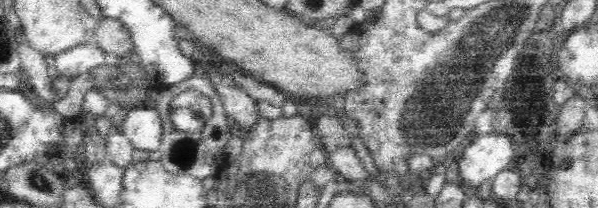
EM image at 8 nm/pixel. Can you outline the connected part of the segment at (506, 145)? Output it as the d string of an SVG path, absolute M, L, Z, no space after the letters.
M498 132L481 134L464 149L457 163L457 174L461 187L477 189L485 181L494 177L513 161L513 144L511 140Z

